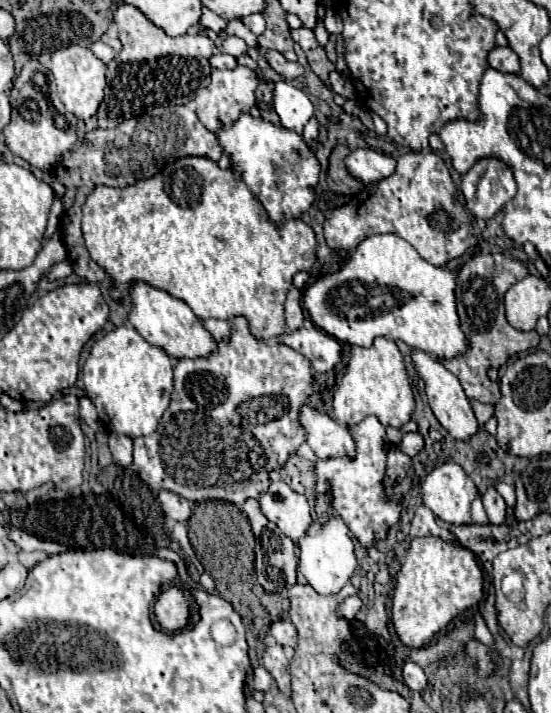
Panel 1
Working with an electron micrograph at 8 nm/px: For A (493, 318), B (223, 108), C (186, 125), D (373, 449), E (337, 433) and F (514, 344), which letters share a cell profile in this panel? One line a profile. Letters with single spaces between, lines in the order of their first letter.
A F
B
C
D
E

